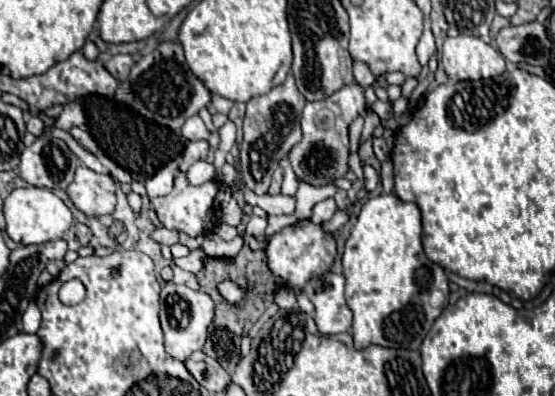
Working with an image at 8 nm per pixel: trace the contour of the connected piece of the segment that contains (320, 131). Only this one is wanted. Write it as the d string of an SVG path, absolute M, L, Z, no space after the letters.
M353 83L351 87L339 89L335 95L321 99L319 103L307 103L301 115L301 131L303 139L289 151L289 161L293 165L293 171L297 175L297 181L309 183L313 187L323 187L323 185L333 185L335 179L345 177L349 171L349 125L359 117L359 113L367 106L379 116L382 124L392 131L399 129L399 124L395 118L388 118L391 108L390 103L381 100L373 104L365 101L363 89Z

